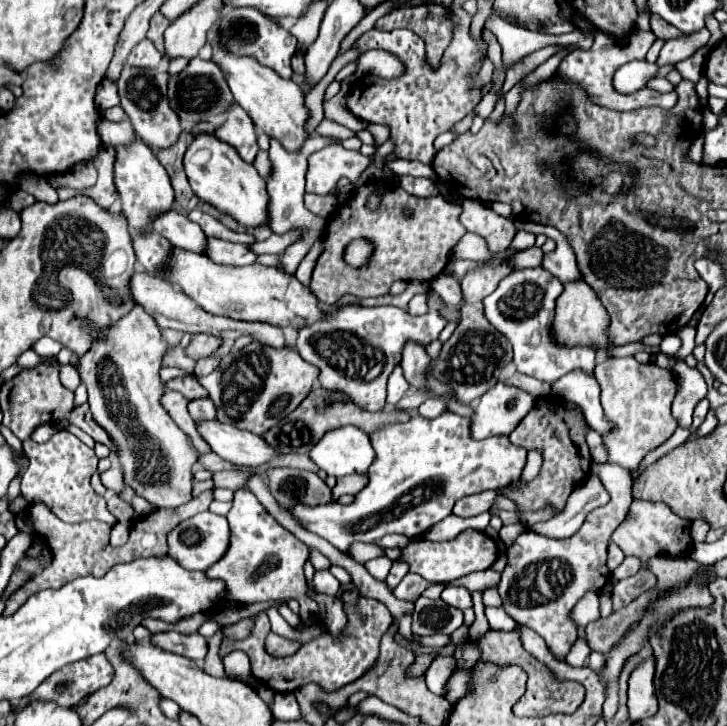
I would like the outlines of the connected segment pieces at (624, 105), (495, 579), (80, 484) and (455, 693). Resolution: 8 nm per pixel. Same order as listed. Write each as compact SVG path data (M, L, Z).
M634 32L634 36L628 38L628 44L616 44L612 36L608 34L598 34L594 38L594 46L586 52L582 50L576 50L572 54L568 54L558 70L556 70L556 76L560 76L562 80L570 80L572 84L578 84L584 88L584 92L590 96L590 100L598 106L606 106L606 108L612 108L612 110L636 110L638 106L676 106L676 100L678 100L678 94L676 92L670 92L670 94L662 94L662 92L656 92L656 90L650 90L650 88L644 88L644 90L638 90L630 96L622 96L618 94L614 88L612 88L612 76L614 76L614 58L630 58L630 56L646 56L646 50L644 48L634 48L638 46L638 42L648 42L648 46L654 44L656 40L656 34L654 32Z
M488 568L488 572L476 572L472 576L464 576L464 580L456 580L452 584L462 584L470 592L486 592L490 588L496 588L500 582L500 572Z
M58 430L48 442L36 444L34 440L24 440L24 452L30 460L26 472L22 474L22 496L28 504L44 500L64 522L82 522L82 520L104 520L116 524L116 518L108 512L106 500L98 496L90 486L90 476L98 466L98 458L92 448L80 442L68 430Z
M456 670L450 678L450 694L448 694L448 702L454 704L458 696L468 692L468 680L470 680L470 670Z

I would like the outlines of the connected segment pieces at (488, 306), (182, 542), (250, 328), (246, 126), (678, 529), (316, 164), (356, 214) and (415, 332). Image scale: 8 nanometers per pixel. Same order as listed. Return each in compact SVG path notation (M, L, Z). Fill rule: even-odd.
M528 268L528 270L514 270L506 276L498 288L482 300L486 320L500 330L514 348L514 364L518 372L538 378L542 382L554 384L558 378L572 370L582 370L586 374L594 374L594 356L596 352L590 348L560 348L554 344L550 336L550 322L554 316L556 298L564 292L560 280L556 280L544 268Z
M202 512L194 518L188 518L178 524L176 530L168 534L168 546L170 556L176 558L184 568L188 570L208 570L212 564L216 564L230 546L230 526L224 516L216 516L212 512Z
M136 272L132 276L132 298L136 300L136 304L140 304L152 318L156 318L160 328L174 328L180 332L188 332L188 334L198 334L198 332L206 332L212 336L218 336L222 340L236 340L240 336L254 336L254 340L268 344L268 346L284 346L284 336L282 330L278 326L270 326L270 324L256 324L256 322L240 322L240 320L228 320L224 316L208 316L208 312L204 312L202 308L196 308L196 304L192 304L192 300L188 300L188 296L184 296L182 292L174 290L170 284L164 284L164 280L160 280L158 276L152 276L148 272Z
M234 104L226 112L226 122L214 134L220 140L234 146L244 162L248 162L248 164L254 162L254 158L258 154L256 130L254 130L252 120L248 120L248 114L238 104Z
M634 500L630 506L630 516L616 528L614 542L626 556L638 556L642 560L642 568L652 556L690 556L692 538L690 538L690 522L676 516L664 502L644 502Z
M340 144L326 146L308 158L306 192L330 194L336 188L338 178L353 176L356 182L369 163L368 156L346 150Z
M366 182L360 188L356 188L352 198L346 200L328 218L324 250L316 260L316 270L312 272L312 282L310 282L314 296L328 306L332 306L344 294L352 294L356 298L388 294L388 288L394 280L410 282L410 280L436 278L446 268L452 248L466 234L466 228L458 220L458 216L462 214L460 204L448 202L442 196L416 198L406 190L402 190L398 184L390 186L390 182L382 186L384 192L378 210L366 208L368 196L374 194L378 182ZM404 208L410 208L414 216L408 218L402 212ZM356 238L364 238L372 242L374 248L370 260L360 268L352 268L350 264L344 262L346 246Z
M430 292L428 306L428 314L410 316L402 314L396 306L366 308L360 304L344 304L332 312L326 312L322 320L300 328L296 350L306 362L320 368L318 380L324 390L340 392L356 406L368 412L378 412L384 408L386 382L396 364L400 364L404 346L408 342L416 342L426 348L446 326L440 316L444 302L436 292Z

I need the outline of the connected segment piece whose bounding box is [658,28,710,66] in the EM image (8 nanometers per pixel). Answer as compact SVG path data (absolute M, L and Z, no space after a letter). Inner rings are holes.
M702 28L700 32L694 34L686 34L686 36L678 36L678 38L670 38L664 42L662 50L660 50L660 58L658 58L658 66L664 64L676 64L680 60L690 58L696 50L700 50L702 46L706 46L710 38L710 32L706 28Z

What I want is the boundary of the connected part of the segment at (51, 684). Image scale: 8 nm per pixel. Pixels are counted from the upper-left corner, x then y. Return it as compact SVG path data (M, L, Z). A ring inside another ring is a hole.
M96 654L92 658L84 658L80 662L72 662L64 668L60 668L60 672L54 672L48 680L44 680L44 684L40 684L34 692L34 696L44 696L44 700L56 700L56 704L62 704L64 708L72 708L76 706L84 696L96 692L102 686L108 686L110 680L114 676L114 670L110 666L110 662L106 660L104 654ZM58 686L64 686L62 692L58 692Z

